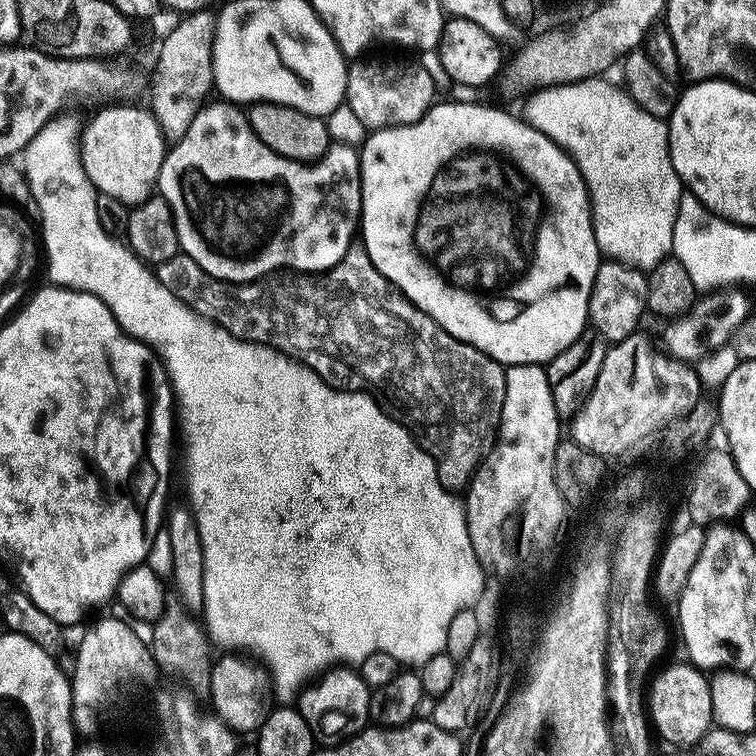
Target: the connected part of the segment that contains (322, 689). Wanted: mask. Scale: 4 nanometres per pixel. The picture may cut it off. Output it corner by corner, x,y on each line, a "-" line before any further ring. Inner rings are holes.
337,666
309,683
298,698
298,710
310,726
312,735
324,746
335,746
364,731
370,717
370,687
359,671

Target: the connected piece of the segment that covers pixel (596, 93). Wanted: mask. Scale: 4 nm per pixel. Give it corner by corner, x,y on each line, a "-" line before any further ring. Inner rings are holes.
593,78
591,80
579,80
573,84
556,84
552,88
541,88
529,95
523,101
524,113
523,119
531,128
536,128
542,134
546,134
553,142
567,152
568,156
576,164
580,171
580,177
584,179
584,186
588,191
588,203
592,210
592,229
596,235
596,241
600,247
601,253
609,261
628,264
632,268
641,270
650,270
658,262
662,262
672,251
672,239
674,238
674,222
678,214
680,197
682,195
682,185
680,176
674,170
674,162
668,153
668,126
667,123
642,110
631,98
628,97
627,91
623,87
611,84
608,78

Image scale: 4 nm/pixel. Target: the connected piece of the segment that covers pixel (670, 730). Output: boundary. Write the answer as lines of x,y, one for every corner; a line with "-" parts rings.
683,663
672,664
669,668
661,667
655,673
656,681
655,676
651,681
650,695
646,700
651,727
655,731
657,728
661,738
672,744
692,744
703,736
705,739
706,731
714,724
714,702
710,698
709,677
691,663

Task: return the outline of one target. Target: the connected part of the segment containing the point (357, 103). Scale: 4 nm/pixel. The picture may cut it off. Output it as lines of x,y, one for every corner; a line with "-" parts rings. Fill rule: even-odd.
356,58
348,64
348,81
346,82
346,102
359,120
370,130
395,128
402,124
416,124
428,113
434,103
432,95
436,92
436,84
432,76
420,64
412,60
364,60

